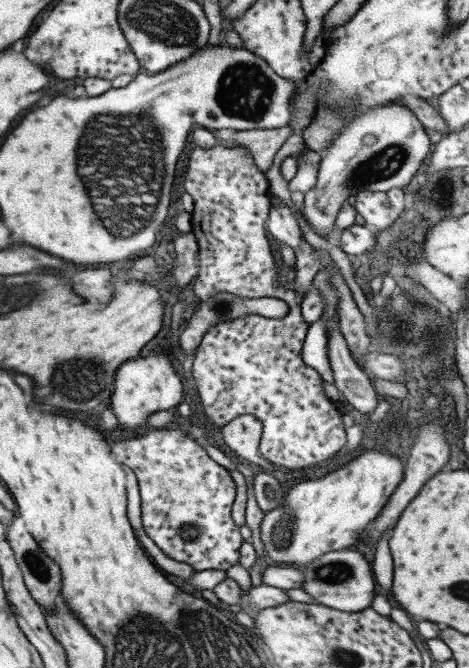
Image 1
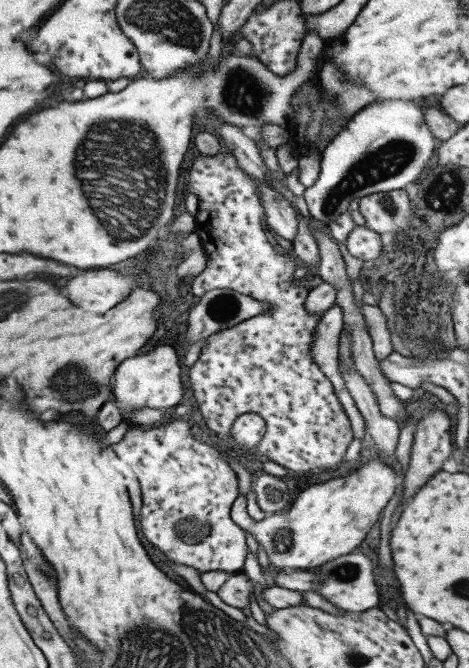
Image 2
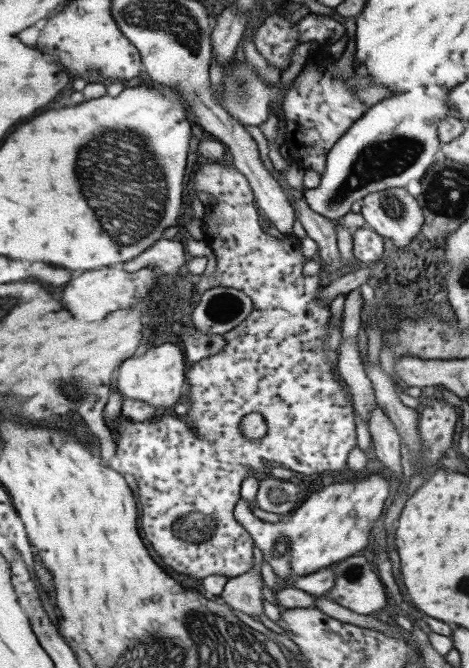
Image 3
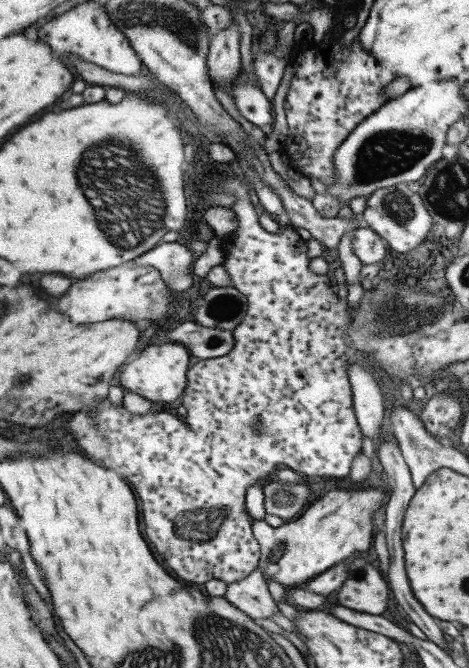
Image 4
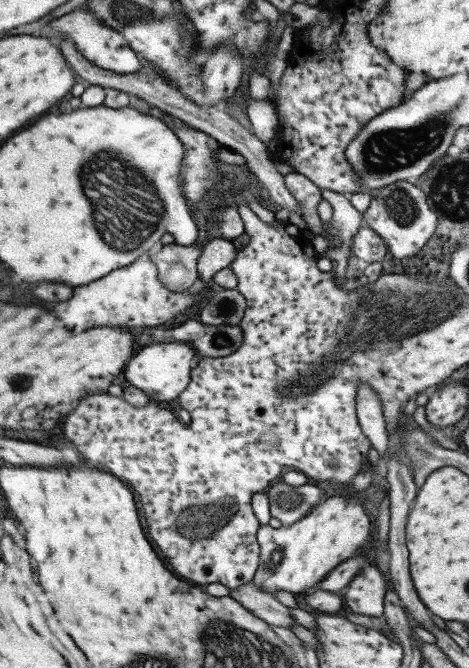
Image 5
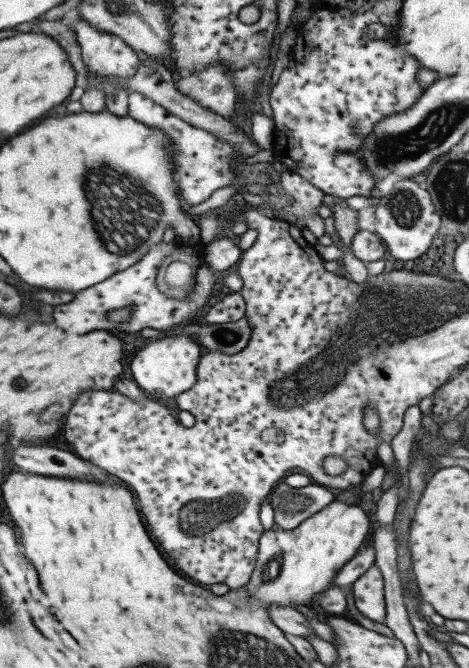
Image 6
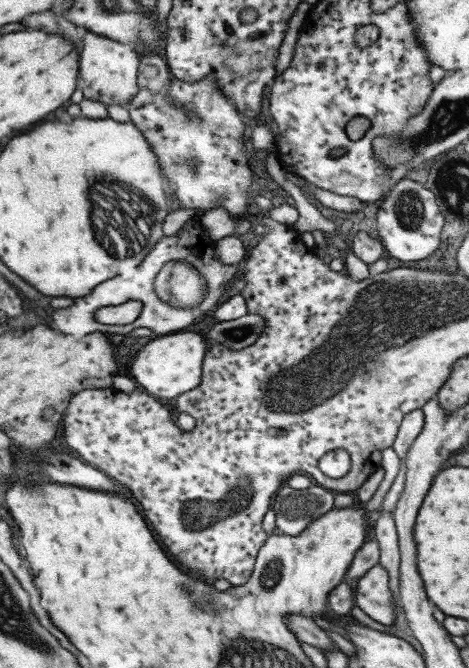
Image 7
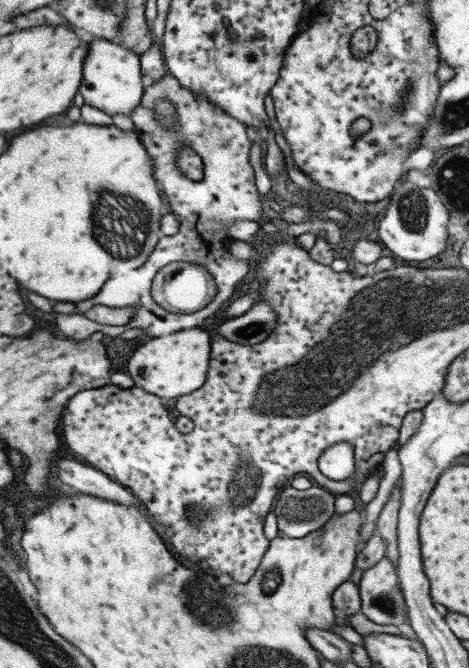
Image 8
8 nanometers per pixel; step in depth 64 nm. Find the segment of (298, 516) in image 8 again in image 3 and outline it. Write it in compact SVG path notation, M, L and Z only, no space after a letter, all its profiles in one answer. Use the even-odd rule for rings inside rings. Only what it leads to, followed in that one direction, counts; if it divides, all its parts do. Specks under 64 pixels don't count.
M266 477L257 484L255 500L259 509L282 515L291 512L303 499L289 481Z

